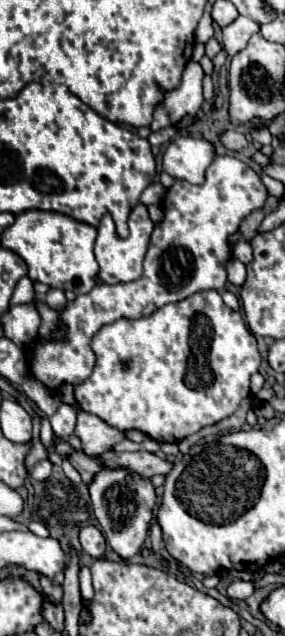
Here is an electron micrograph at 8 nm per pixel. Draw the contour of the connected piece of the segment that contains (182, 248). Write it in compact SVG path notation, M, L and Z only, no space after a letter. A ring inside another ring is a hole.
M221 155L207 167L203 185L175 181L175 185L167 191L167 195L161 203L165 215L163 215L163 221L159 221L151 233L151 245L149 245L149 251L143 261L143 275L139 279L135 279L131 283L117 283L117 285L109 285L109 283L95 285L95 289L91 289L89 293L77 295L73 301L67 301L61 311L51 309L47 303L43 303L39 299L31 301L31 305L39 311L39 317L41 317L39 335L29 351L31 377L41 381L49 391L55 391L55 393L65 383L79 385L79 383L87 381L93 373L95 353L91 349L91 339L101 327L115 323L117 319L123 319L123 317L137 319L137 317L149 315L153 309L157 309L161 305L183 301L203 289L217 289L217 291L223 289L227 283L225 263L229 261L231 249L233 249L233 245L227 243L227 235L237 231L237 227L245 215L249 215L255 209L261 209L265 203L265 197L267 197L267 189L263 187L259 175L247 163L243 163L241 159L231 157L231 155Z

